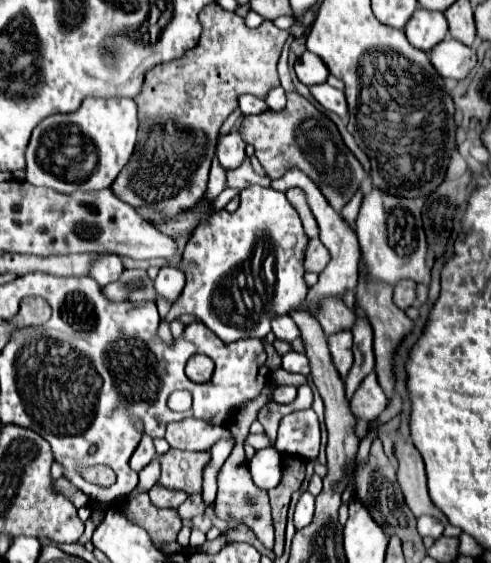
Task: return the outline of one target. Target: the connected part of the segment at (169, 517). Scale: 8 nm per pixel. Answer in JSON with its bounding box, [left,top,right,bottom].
[117,493,181,547]

